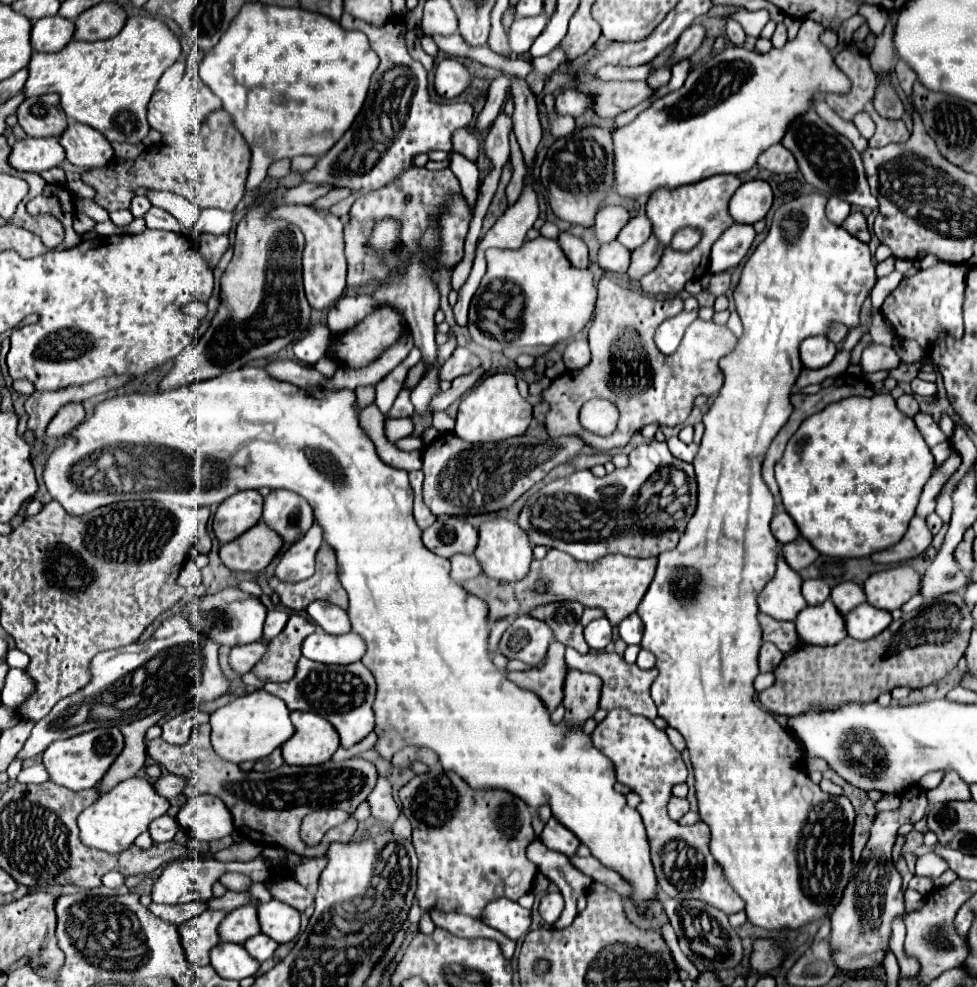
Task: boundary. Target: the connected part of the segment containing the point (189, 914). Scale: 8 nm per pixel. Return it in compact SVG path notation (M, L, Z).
M200 900L200 902L180 904L180 906L178 906L178 904L168 904L168 906L166 906L166 904L156 904L156 902L152 902L152 904L148 906L148 910L150 910L152 914L156 914L160 920L178 926L178 924L182 924L182 922L186 922L186 920L202 914L204 910L208 910L208 902Z

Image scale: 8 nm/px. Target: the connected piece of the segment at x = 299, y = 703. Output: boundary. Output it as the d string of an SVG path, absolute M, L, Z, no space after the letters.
M302 658L298 662L296 676L290 682L266 683L266 690L282 698L288 710L310 710L326 718L338 730L340 744L344 748L354 746L374 730L372 702L376 694L376 682L372 672L362 662L354 662L348 666L332 666Z

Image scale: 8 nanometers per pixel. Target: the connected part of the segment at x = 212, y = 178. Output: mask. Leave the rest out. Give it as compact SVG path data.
M214 110L200 126L200 134L186 134L182 140L172 144L156 144L136 160L114 158L104 168L82 172L82 182L96 190L94 202L108 212L128 208L136 196L138 186L150 190L170 190L184 196L188 202L204 208L234 210L240 202L240 190L244 190L250 170L250 150L242 136L232 128L230 116L224 110Z

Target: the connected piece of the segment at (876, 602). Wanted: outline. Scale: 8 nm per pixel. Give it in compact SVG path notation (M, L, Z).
M912 566L888 568L864 582L868 604L882 610L896 610L920 590L920 574Z

